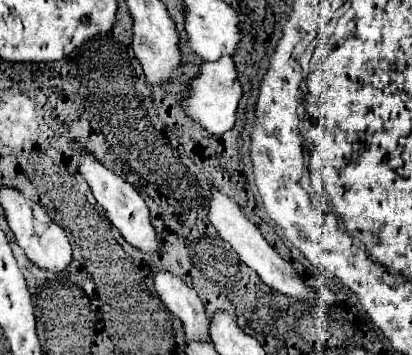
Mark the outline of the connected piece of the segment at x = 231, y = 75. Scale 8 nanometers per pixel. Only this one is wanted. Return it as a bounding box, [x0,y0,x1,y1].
[179,56,241,134]

